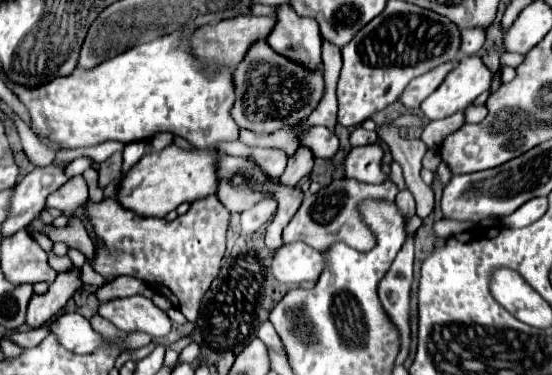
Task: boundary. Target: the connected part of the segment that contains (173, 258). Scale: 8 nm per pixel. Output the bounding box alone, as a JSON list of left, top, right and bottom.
[87,196,229,322]

